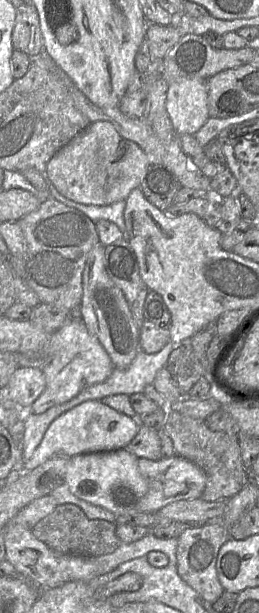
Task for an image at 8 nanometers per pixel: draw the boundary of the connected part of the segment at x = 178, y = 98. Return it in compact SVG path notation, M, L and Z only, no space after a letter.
M185 79L168 85L166 112L175 133L194 135L209 119L207 79Z

